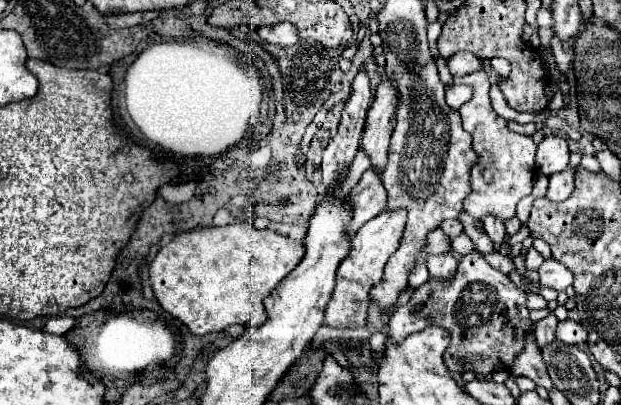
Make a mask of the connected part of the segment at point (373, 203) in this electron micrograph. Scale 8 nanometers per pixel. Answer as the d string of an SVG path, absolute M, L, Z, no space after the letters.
M372 168L366 170L362 174L360 182L354 186L350 198L352 198L352 206L356 210L354 210L354 218L348 226L348 232L356 234L362 224L372 220L386 208L386 196L384 196L384 186L380 184L380 174L372 172Z

